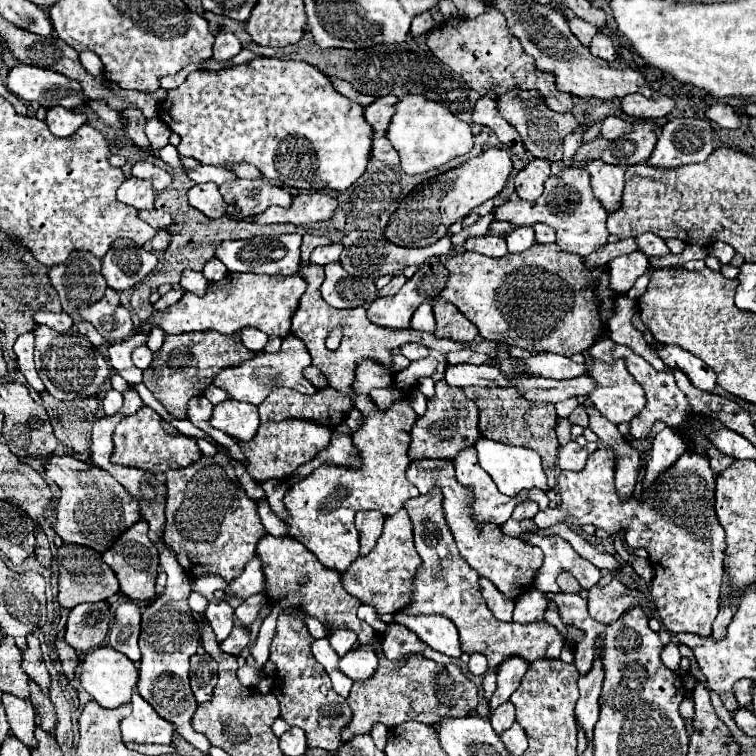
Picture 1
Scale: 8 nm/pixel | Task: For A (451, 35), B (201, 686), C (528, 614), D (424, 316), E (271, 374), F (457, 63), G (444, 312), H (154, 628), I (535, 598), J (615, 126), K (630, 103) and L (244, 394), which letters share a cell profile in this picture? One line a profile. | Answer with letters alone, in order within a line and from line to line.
A F
B
C I
D
E L
G
H
J
K

